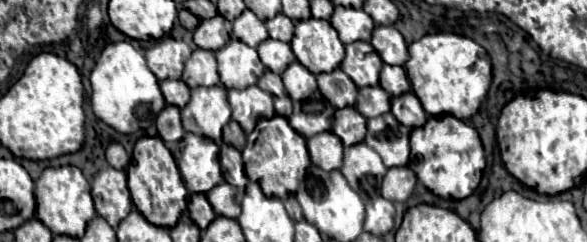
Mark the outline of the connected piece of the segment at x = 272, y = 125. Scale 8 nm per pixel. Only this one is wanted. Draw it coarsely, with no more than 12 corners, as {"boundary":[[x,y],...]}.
{"boundary":[[281,115],[260,119],[241,154],[267,197],[287,199],[311,165]]}

